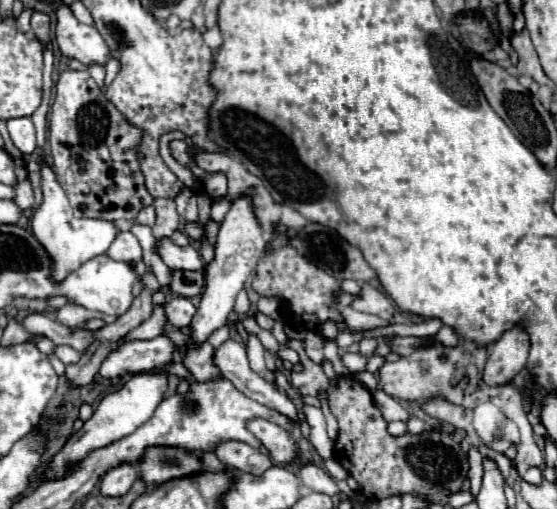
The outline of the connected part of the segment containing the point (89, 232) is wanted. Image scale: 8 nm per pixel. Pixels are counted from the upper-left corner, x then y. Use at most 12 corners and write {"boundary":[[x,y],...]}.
{"boundary":[[42,167],[44,201],[32,233],[60,283],[106,253],[118,229],[76,219],[52,167]]}

